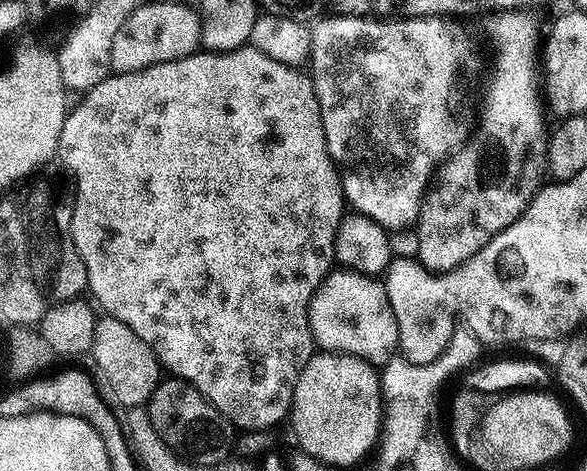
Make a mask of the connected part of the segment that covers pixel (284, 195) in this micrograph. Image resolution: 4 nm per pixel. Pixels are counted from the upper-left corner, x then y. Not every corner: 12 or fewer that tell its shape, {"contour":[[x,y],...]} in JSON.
{"contour":[[250,44],[56,158],[93,301],[239,431],[316,353],[342,179]]}

